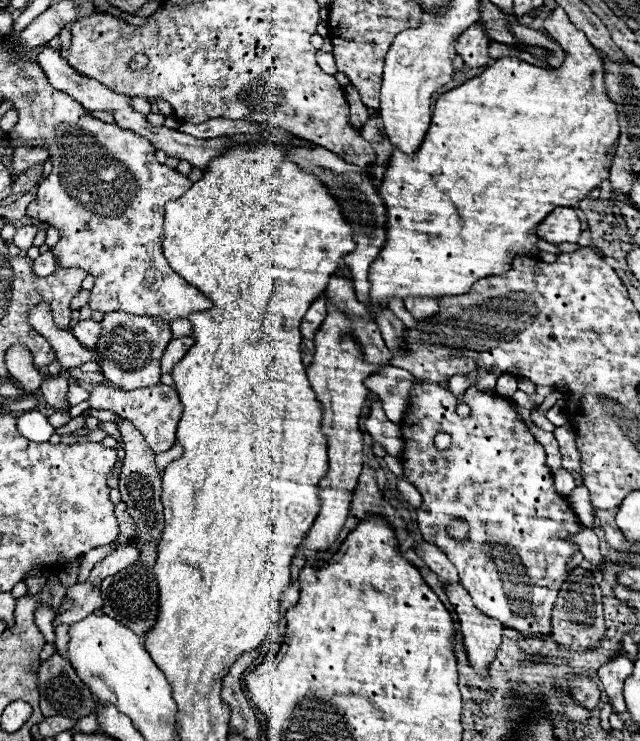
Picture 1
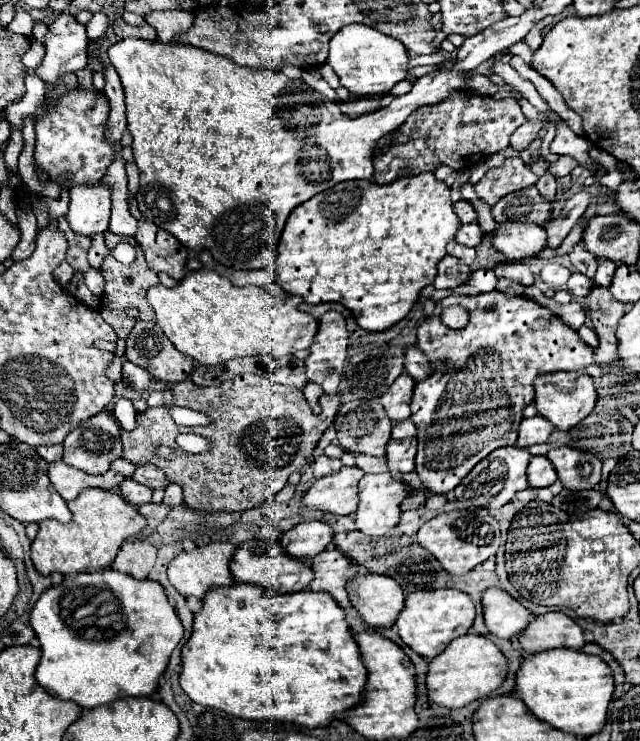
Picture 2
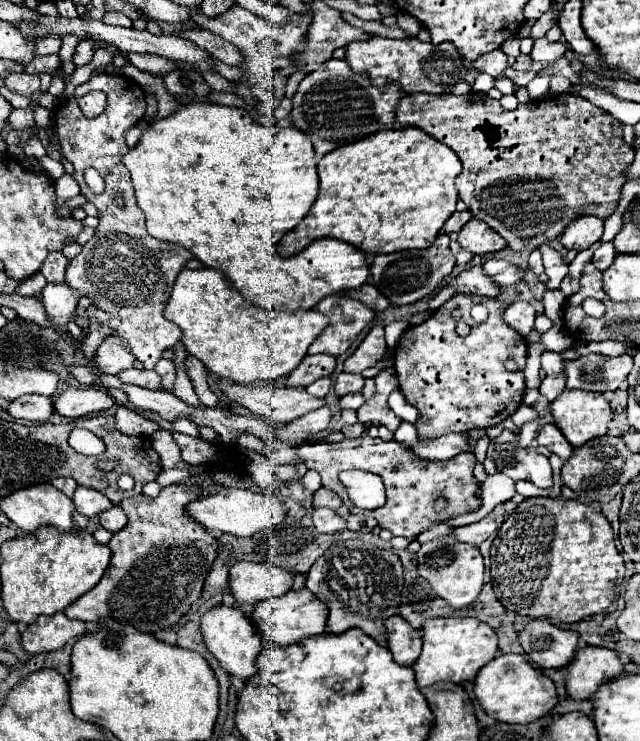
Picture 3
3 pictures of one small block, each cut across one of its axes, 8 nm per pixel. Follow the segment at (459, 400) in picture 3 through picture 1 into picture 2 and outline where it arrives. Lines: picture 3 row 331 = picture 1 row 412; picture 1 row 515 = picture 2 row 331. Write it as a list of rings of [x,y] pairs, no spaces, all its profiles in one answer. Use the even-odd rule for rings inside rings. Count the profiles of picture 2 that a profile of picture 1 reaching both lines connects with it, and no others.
[[[498,290],[484,294],[484,302],[488,302],[490,308],[470,310],[470,320],[466,328],[454,330],[442,324],[440,314],[444,310],[444,302],[438,304],[434,314],[426,318],[418,328],[416,346],[426,354],[430,366],[434,366],[434,372],[426,380],[416,382],[412,402],[410,402],[410,410],[412,410],[410,420],[418,428],[416,472],[424,488],[430,490],[432,494],[448,494],[492,450],[516,444],[522,410],[524,406],[534,402],[534,380],[538,376],[552,374],[552,372],[578,372],[594,364],[594,350],[586,346],[582,338],[578,338],[576,330],[568,328],[546,306],[526,296],[508,296]],[[448,422],[472,422],[482,426],[454,430],[454,424]]]

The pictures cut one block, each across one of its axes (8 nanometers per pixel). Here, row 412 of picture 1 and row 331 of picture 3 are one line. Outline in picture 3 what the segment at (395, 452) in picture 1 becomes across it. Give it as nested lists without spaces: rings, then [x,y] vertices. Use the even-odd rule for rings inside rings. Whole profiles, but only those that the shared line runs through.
[[[378,324],[368,332],[368,336],[362,340],[362,344],[356,348],[356,352],[350,358],[346,358],[344,372],[360,374],[362,370],[374,366],[374,362],[378,362],[378,358],[382,358],[384,352],[386,352],[384,328]]]

